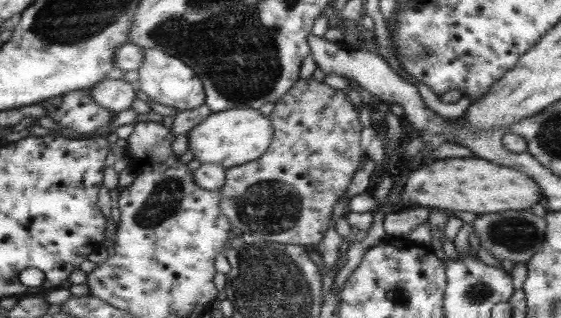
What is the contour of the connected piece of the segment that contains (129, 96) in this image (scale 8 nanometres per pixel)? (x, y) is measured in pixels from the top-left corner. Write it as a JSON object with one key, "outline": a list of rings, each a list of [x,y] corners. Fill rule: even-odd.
{"outline":[[[105,78],[103,82],[96,83],[91,88],[86,88],[92,98],[101,106],[109,108],[114,112],[123,111],[132,107],[133,101],[137,99],[139,86],[127,80]]]}

